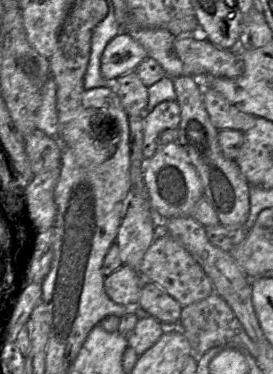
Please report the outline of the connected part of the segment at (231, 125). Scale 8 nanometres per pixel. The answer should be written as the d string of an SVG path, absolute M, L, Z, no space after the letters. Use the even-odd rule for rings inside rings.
M202 87L202 92L210 121L218 130L245 132L256 124L256 117L241 111L211 87Z

